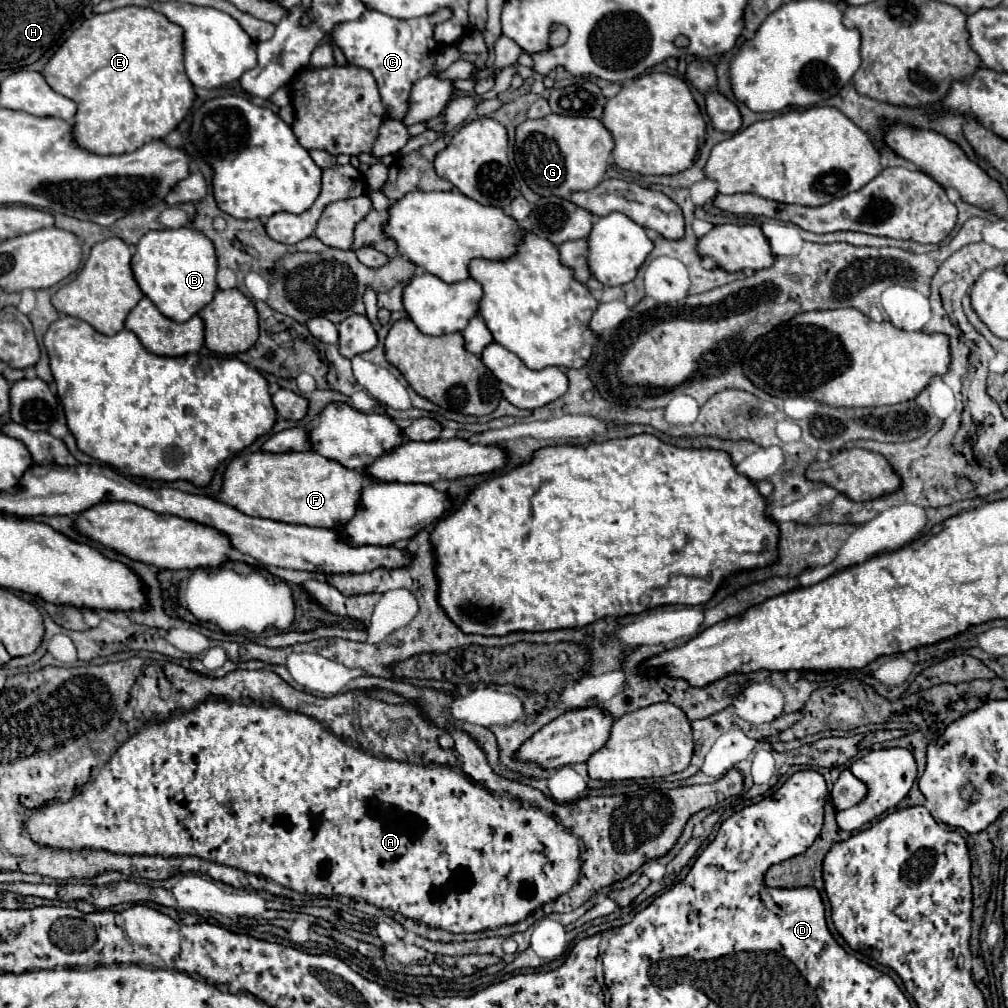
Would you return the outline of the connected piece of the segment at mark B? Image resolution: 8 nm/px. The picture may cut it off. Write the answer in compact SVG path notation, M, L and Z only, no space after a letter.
M195 228L175 230L151 230L147 232L131 258L135 280L143 294L157 304L163 316L185 322L195 316L205 304L213 300L217 292L217 252L215 244Z

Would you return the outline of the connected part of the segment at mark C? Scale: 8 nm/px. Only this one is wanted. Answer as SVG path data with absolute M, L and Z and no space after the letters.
M369 8L361 18L353 22L341 22L331 32L331 36L343 50L349 64L371 70L377 80L381 98L385 100L389 116L403 120L409 112L409 96L413 84L433 72L433 64L439 54L439 44L433 38L433 28L441 22L447 22L451 16L451 8L439 8L437 12L427 16L401 20Z

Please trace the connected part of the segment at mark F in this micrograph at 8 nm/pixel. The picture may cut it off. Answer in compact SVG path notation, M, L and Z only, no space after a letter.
M255 452L237 456L225 470L223 490L217 500L247 516L271 518L287 524L341 528L361 510L361 492L373 478L365 470L351 470L319 452Z

